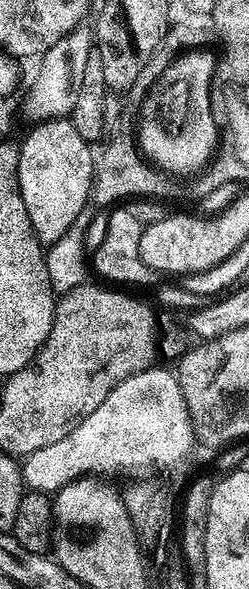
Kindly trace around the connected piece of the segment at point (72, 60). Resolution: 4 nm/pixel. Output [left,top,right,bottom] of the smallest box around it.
[21,26,93,122]

